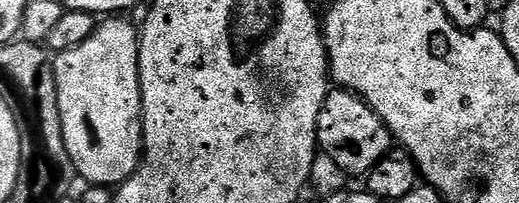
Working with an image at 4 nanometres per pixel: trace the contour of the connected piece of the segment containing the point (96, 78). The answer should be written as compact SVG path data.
M108 18L105 22L97 23L96 29L78 46L59 53L55 57L56 85L58 86L58 110L62 118L62 134L66 138L66 150L72 159L72 166L77 177L89 180L92 184L112 184L119 186L129 180L140 167L142 153L144 151L144 117L142 115L142 98L140 97L140 37L137 25L132 25L128 18Z

